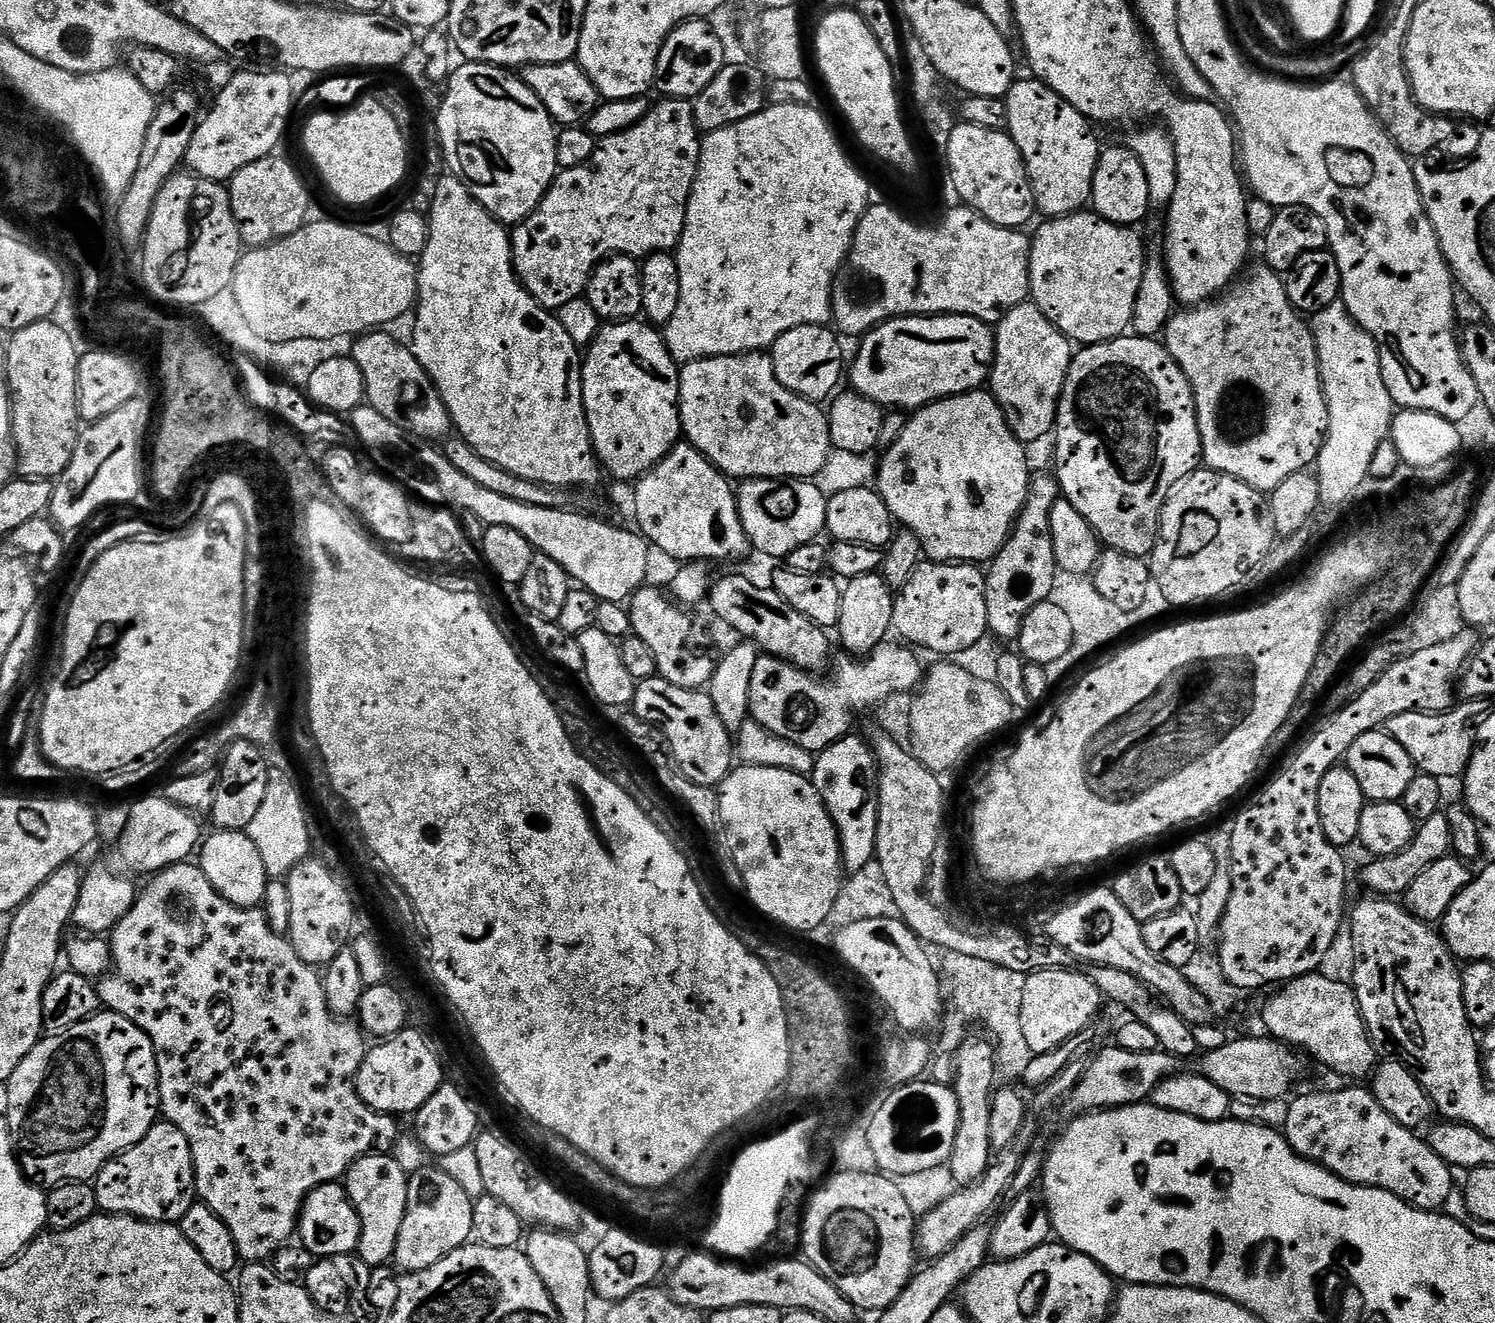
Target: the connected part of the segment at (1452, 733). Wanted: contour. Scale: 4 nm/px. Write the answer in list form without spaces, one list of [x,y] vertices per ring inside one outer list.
[[[1462,704],[1447,713],[1411,712],[1398,714],[1385,724],[1385,731],[1406,750],[1417,769],[1439,780],[1461,777],[1475,752],[1478,730],[1470,718],[1469,705]]]

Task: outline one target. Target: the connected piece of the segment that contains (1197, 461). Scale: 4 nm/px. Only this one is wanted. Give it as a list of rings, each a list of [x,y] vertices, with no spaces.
[[[1125,334],[1101,344],[1089,344],[1081,347],[1073,355],[1072,365],[1068,367],[1068,377],[1060,395],[1060,405],[1056,411],[1054,436],[1060,439],[1056,444],[1054,475],[1056,481],[1060,483],[1063,499],[1069,500],[1074,506],[1074,510],[1078,510],[1078,514],[1082,514],[1082,518],[1086,518],[1086,522],[1090,522],[1092,529],[1095,530],[1097,536],[1108,548],[1117,548],[1120,552],[1125,552],[1131,556],[1151,557],[1152,549],[1156,547],[1156,537],[1160,526],[1160,511],[1164,503],[1168,501],[1168,495],[1172,493],[1172,489],[1176,485],[1183,484],[1202,464],[1200,431],[1198,430],[1196,403],[1194,402],[1192,387],[1184,371],[1174,362],[1174,358],[1168,352],[1168,349],[1159,339],[1135,334]]]

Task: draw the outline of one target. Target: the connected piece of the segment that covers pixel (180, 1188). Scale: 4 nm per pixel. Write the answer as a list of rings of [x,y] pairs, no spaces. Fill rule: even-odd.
[[[157,1122],[133,1148],[127,1148],[113,1160],[108,1161],[100,1172],[95,1173],[96,1207],[101,1213],[117,1216],[134,1216],[137,1220],[151,1220],[154,1224],[176,1224],[184,1217],[186,1210],[194,1203],[196,1175],[190,1154],[190,1142],[178,1126]]]

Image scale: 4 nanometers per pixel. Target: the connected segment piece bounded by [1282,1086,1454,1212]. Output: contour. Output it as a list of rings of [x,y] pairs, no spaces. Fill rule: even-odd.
[[[1344,1087],[1348,1088],[1340,1088],[1337,1092],[1308,1092],[1289,1106],[1282,1125],[1289,1146],[1302,1158],[1322,1165],[1346,1182],[1367,1188],[1381,1188],[1424,1212],[1441,1209],[1446,1198],[1454,1191],[1451,1166],[1434,1152],[1423,1137],[1418,1138],[1419,1135],[1413,1129],[1402,1126],[1390,1114],[1386,1114],[1386,1110],[1378,1106],[1378,1098],[1374,1098],[1367,1087]]]

